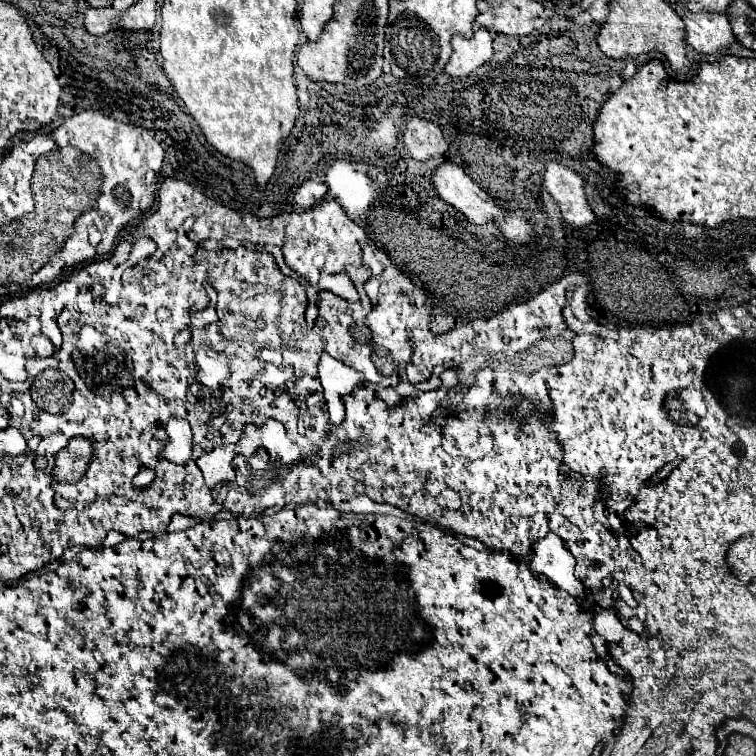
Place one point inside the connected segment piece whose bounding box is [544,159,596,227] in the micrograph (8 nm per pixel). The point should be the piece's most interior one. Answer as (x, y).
(566, 186)

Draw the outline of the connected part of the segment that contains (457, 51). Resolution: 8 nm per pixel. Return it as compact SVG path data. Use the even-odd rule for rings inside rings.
M476 27L472 37L452 37L452 57L446 65L446 73L452 77L464 77L492 57L492 37L488 29Z

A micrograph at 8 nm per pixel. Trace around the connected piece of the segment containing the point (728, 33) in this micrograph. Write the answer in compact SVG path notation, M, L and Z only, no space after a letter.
M684 13L682 19L686 21L686 43L698 53L712 55L736 39L728 19L720 13Z

